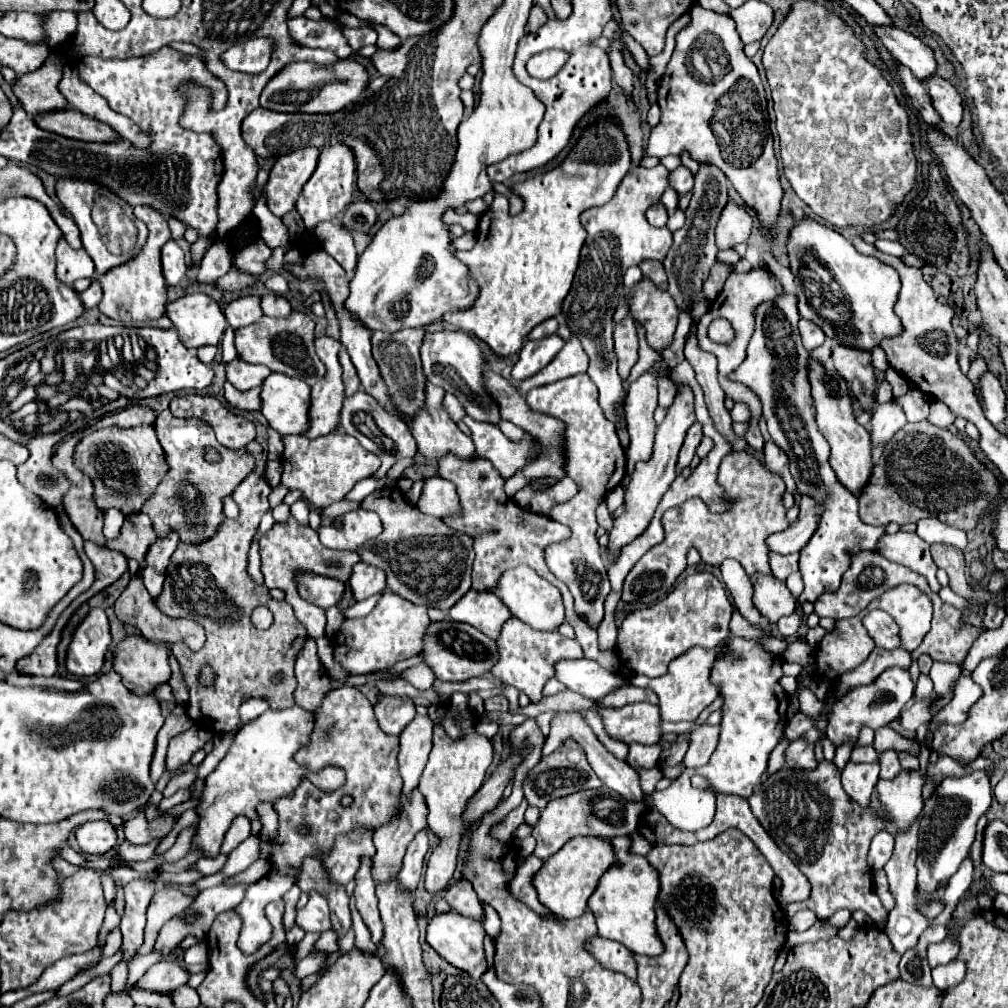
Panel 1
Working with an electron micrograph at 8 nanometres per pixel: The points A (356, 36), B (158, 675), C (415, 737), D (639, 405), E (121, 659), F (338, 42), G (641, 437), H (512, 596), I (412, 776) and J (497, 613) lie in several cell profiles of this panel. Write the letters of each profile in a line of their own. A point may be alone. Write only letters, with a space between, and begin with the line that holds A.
A
B E
C I
D G
F
H
J

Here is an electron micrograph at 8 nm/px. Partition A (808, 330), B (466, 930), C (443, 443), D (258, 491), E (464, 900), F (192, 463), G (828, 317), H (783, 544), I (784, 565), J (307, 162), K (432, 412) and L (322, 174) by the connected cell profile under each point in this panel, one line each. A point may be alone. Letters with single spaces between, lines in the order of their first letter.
A
B
C K
D
E
F
G
H
I
J
L

